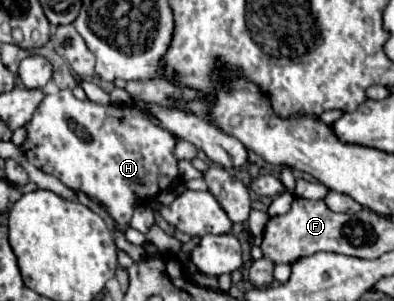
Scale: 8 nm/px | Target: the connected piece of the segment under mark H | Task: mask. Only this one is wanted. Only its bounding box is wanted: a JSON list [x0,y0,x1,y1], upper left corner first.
[18,89,182,227]

